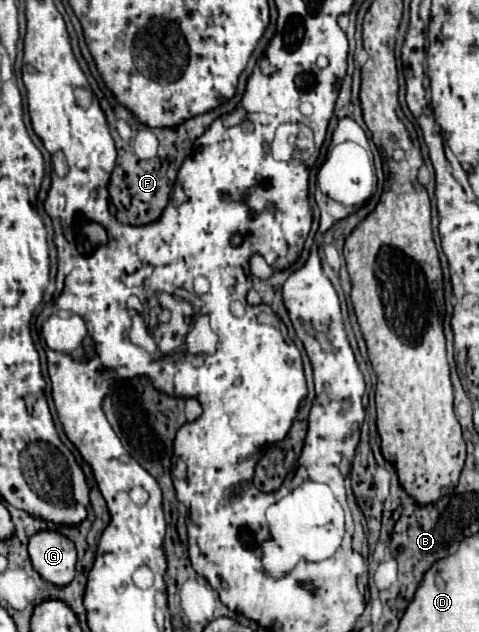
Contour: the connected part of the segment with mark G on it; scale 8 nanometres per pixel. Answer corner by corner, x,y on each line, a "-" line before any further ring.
41,532
29,540
35,572
53,586
67,586
75,578
75,546
59,532

